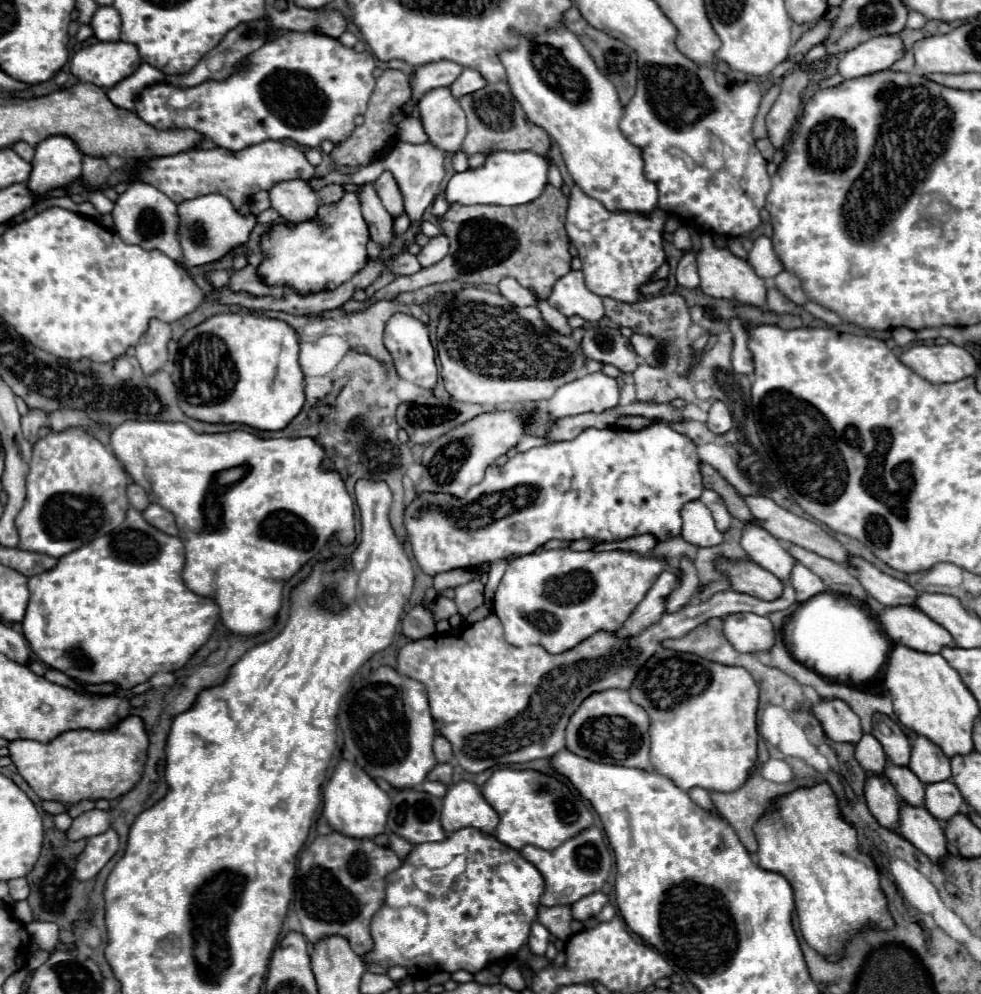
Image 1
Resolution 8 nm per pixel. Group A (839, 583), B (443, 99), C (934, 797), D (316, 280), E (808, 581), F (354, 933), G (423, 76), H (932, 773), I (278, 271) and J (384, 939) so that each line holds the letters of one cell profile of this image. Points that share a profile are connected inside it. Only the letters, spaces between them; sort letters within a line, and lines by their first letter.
A
B
C
D I
E
F
G
H
J

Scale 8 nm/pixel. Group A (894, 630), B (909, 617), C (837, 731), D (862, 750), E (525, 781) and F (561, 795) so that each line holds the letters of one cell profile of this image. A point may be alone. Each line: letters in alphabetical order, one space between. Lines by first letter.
A B
C
D
E F

